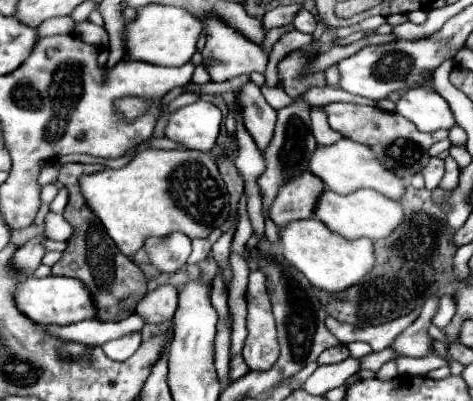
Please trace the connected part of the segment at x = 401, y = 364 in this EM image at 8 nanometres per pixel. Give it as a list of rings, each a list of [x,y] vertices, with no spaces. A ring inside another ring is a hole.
[[[432,354],[430,360],[426,358],[396,358],[396,368],[400,376],[426,376],[430,370],[436,370],[440,366],[448,366],[446,360],[442,360],[440,356]]]

